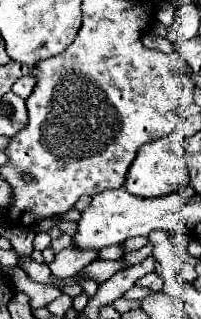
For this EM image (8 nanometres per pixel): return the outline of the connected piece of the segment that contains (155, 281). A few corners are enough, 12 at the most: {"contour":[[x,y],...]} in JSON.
{"contour":[[157,273],[141,277],[137,285],[153,291],[163,289],[163,279]]}

